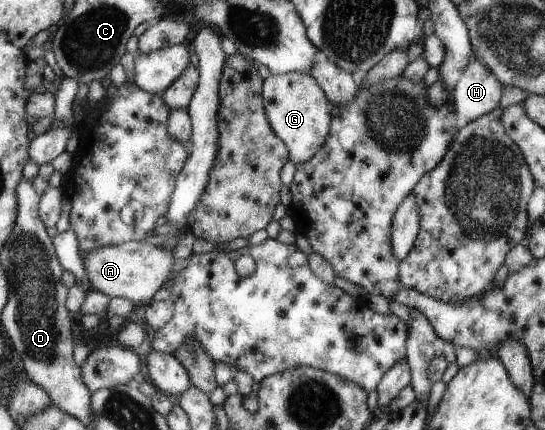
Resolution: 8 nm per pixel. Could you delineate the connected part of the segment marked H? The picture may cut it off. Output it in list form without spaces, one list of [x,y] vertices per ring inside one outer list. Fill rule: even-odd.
[[[471,57],[451,93],[457,126],[461,128],[498,107],[503,87],[486,66]]]

